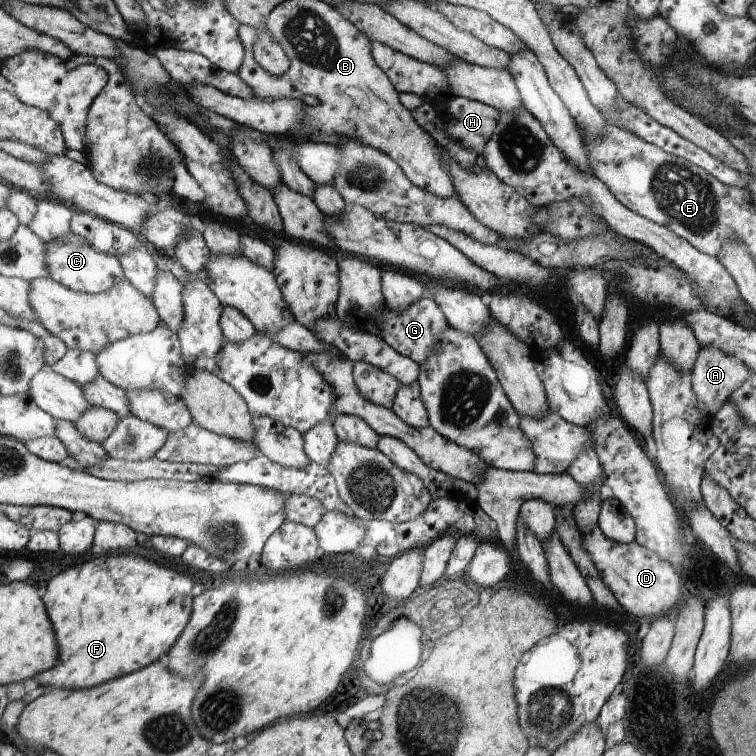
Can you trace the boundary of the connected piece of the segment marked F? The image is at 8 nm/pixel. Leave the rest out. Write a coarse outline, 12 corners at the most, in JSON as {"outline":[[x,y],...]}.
{"outline":[[99,555],[47,586],[63,658],[37,680],[91,688],[173,648],[193,578]]}

